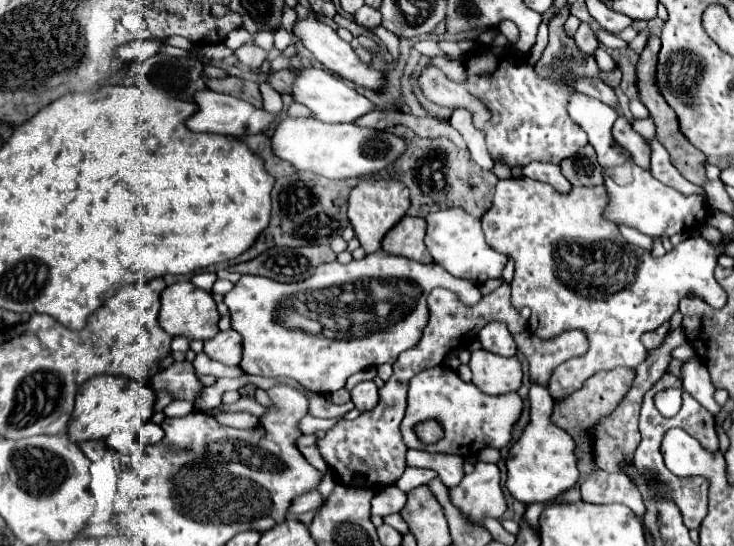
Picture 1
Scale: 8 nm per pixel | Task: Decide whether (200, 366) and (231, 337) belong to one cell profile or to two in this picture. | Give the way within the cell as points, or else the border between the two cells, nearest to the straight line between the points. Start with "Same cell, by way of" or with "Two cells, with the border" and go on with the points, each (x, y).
Two cells, with the border (203, 352), (205, 352), (212, 360), (224, 363), (225, 365), (231, 367), (239, 366)

